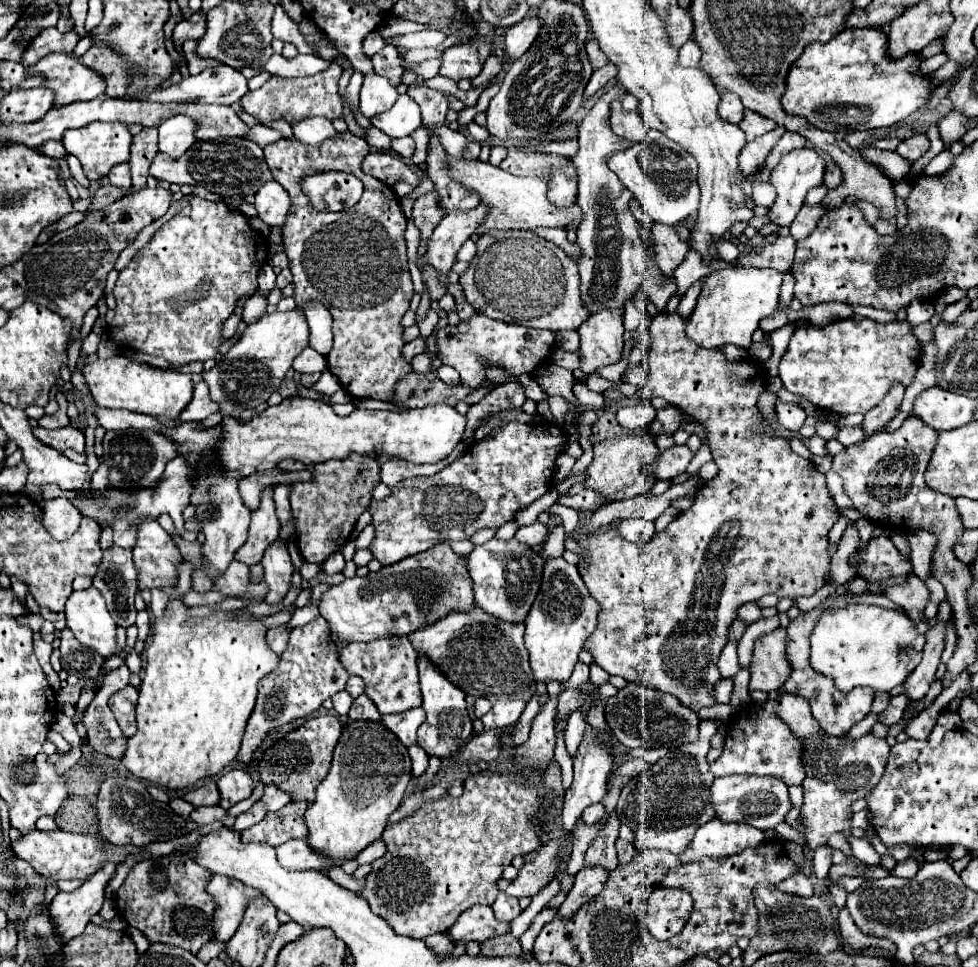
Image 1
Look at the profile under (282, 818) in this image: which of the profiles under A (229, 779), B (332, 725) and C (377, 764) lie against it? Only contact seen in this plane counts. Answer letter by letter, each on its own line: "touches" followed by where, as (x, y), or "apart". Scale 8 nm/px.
A: apart
B: touches (300, 800)
C: touches (305, 822)

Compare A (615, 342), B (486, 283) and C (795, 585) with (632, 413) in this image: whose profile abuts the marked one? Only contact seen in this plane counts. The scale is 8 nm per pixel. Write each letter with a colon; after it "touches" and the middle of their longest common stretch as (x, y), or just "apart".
A: apart
B: apart
C: touches (641, 399)

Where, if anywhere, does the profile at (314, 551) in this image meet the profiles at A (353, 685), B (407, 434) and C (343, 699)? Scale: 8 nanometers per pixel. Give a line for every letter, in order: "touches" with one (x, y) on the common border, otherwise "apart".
A: apart
B: touches (349, 456)
C: apart

